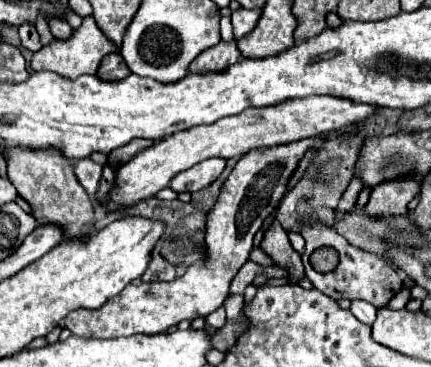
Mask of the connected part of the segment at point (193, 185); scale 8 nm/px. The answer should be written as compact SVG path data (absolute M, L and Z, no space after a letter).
M220 157L200 161L198 165L178 173L172 179L170 187L176 193L196 193L196 191L208 187L210 183L214 183L220 177L220 173L224 171L224 167L226 167L226 159L220 159Z

